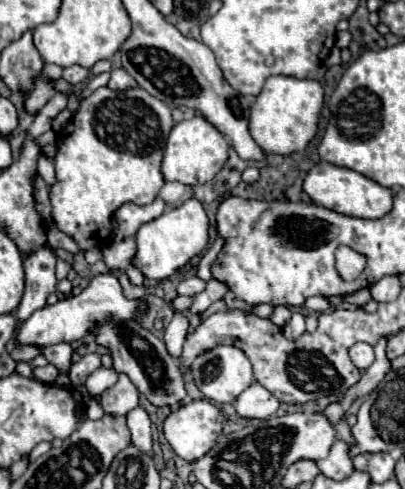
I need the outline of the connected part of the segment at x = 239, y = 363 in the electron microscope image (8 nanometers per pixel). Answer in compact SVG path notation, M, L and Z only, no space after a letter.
M216 345L210 351L198 355L192 363L192 377L198 389L216 403L234 403L236 397L254 383L252 365L242 349L236 345Z

